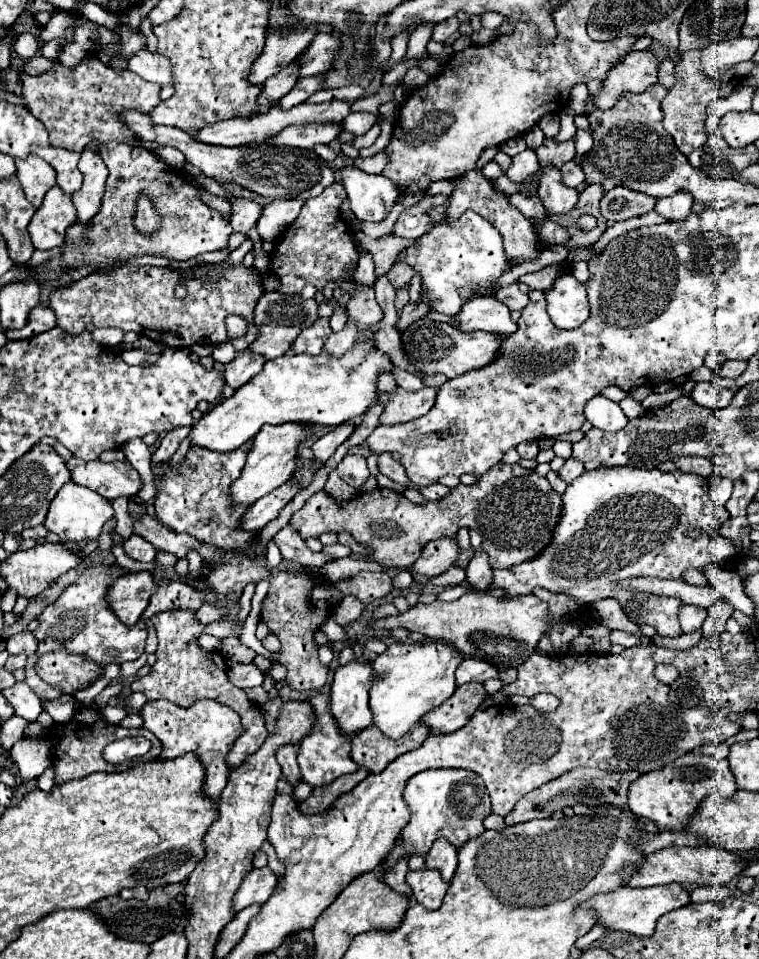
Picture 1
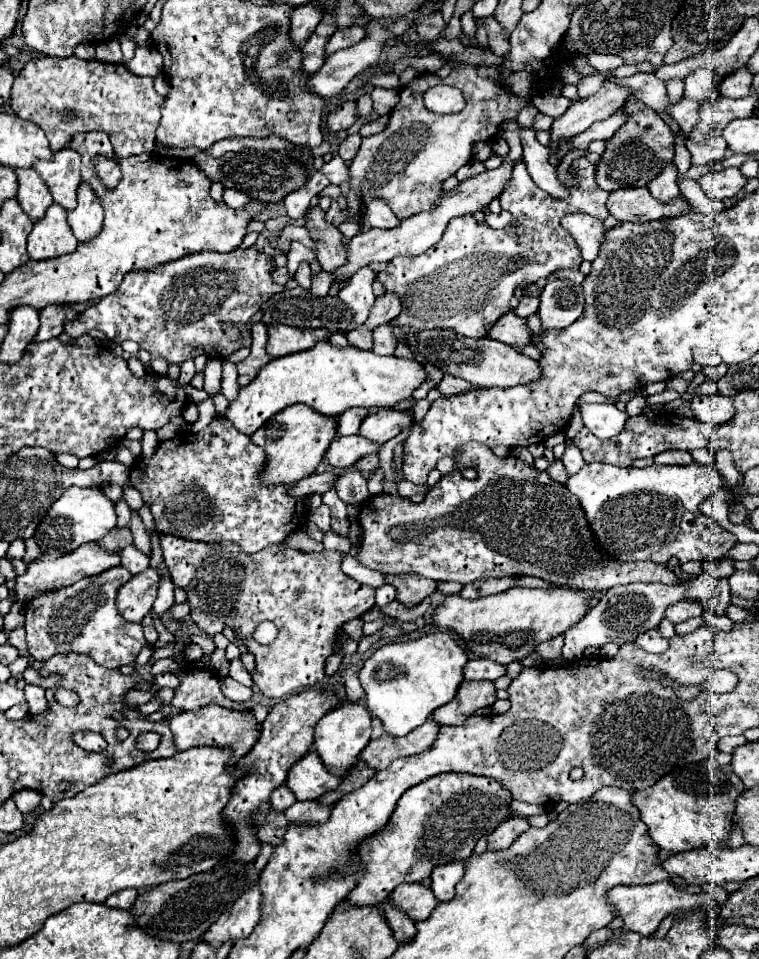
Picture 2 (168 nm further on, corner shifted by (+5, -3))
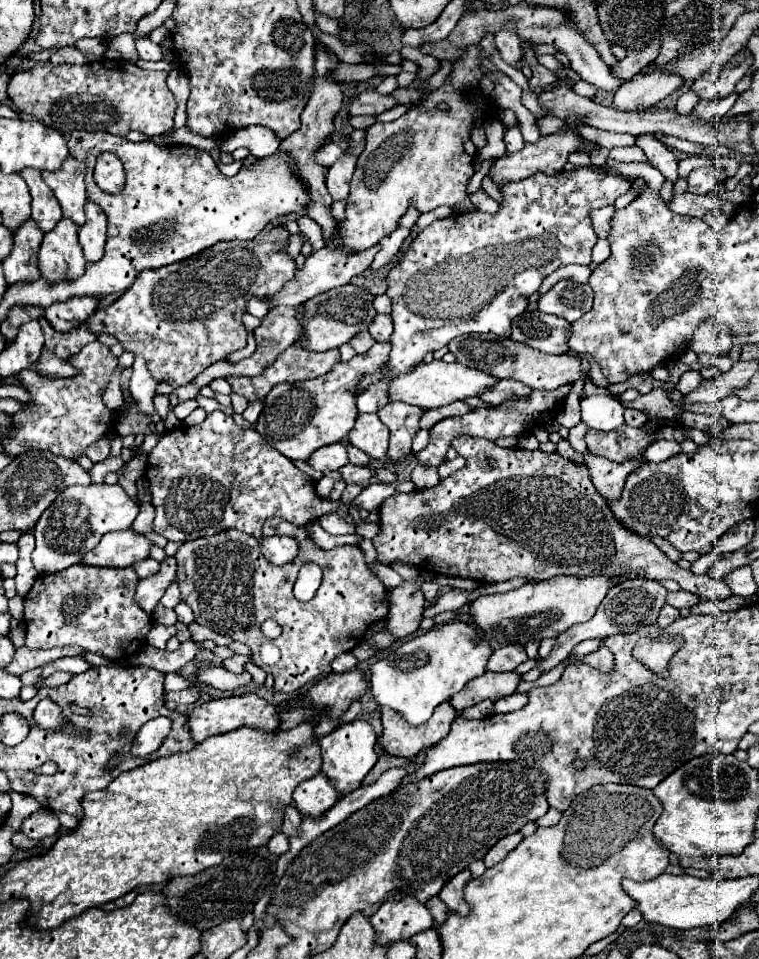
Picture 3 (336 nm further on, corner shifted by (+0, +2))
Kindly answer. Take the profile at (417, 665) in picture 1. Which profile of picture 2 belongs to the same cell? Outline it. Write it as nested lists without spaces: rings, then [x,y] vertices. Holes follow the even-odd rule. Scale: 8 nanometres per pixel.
[[[436,632],[422,636],[418,640],[398,642],[380,646],[362,666],[360,670],[360,684],[366,692],[366,706],[368,710],[382,720],[384,730],[390,736],[406,736],[410,730],[424,724],[430,714],[440,708],[442,704],[450,702],[462,682],[462,668],[468,662],[468,654],[456,644],[456,640],[448,632]]]

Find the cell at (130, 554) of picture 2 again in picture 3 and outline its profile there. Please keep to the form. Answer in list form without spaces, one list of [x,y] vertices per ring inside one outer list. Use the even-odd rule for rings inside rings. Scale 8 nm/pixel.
[[[149,557],[149,559],[143,559],[141,563],[135,563],[133,569],[137,571],[139,579],[145,579],[145,577],[151,577],[151,575],[155,575],[159,571],[159,561]]]

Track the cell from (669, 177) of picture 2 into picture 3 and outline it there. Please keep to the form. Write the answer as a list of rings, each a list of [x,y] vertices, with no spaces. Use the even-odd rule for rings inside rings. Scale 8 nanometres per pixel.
[[[637,135],[635,141],[637,147],[641,147],[653,167],[657,167],[665,179],[675,181],[677,179],[677,159],[671,153],[667,145],[663,145],[655,135]]]

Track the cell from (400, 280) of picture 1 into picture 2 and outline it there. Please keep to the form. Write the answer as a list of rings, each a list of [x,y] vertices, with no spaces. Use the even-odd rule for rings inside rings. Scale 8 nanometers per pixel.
[[[384,292],[380,298],[376,298],[374,310],[370,312],[370,316],[368,316],[368,320],[364,324],[370,330],[374,330],[376,326],[394,320],[398,314],[400,314],[400,298],[398,298],[398,294]]]

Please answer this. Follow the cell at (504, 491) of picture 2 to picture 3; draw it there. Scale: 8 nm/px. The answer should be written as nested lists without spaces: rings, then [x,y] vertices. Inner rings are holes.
[[[471,435],[455,437],[451,447],[467,459],[467,465],[461,471],[441,479],[439,485],[431,489],[395,493],[383,501],[379,509],[379,535],[373,539],[379,563],[389,565],[403,561],[427,571],[435,571],[437,575],[469,577],[479,583],[499,583],[513,577],[543,581],[555,575],[589,577],[627,575],[635,571],[645,579],[673,579],[681,585],[681,589],[709,601],[725,601],[733,595],[725,583],[709,575],[699,577],[677,567],[651,539],[645,539],[623,527],[609,509],[607,499],[601,497],[593,487],[585,465],[567,461],[559,453],[543,453],[539,449],[503,449],[489,439]]]

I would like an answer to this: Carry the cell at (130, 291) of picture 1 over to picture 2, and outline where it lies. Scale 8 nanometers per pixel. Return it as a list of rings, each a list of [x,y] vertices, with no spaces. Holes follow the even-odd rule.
[[[236,248],[228,254],[200,252],[200,254],[190,254],[174,262],[156,266],[152,270],[134,270],[124,276],[116,292],[98,300],[98,304],[88,306],[72,322],[68,322],[64,326],[64,332],[70,338],[76,338],[90,332],[92,328],[98,328],[108,336],[108,340],[114,340],[114,342],[134,340],[140,344],[140,348],[148,350],[152,356],[168,356],[170,364],[180,364],[182,360],[194,358],[198,354],[224,360],[236,350],[252,344],[252,332],[246,328],[248,320],[260,310],[262,302],[266,302],[270,296],[284,290],[284,286],[274,284],[270,278],[270,272],[274,268],[276,266],[272,264],[272,258],[266,256],[264,252],[256,252],[254,248],[246,248],[246,250]],[[222,322],[238,324],[244,338],[240,342],[230,342],[220,326]]]

